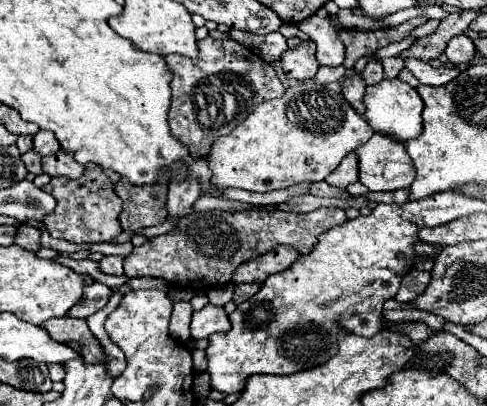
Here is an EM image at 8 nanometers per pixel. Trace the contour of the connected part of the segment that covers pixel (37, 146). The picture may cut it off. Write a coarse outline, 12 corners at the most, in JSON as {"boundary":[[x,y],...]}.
{"boundary":[[38,131],[34,151],[52,155],[60,149],[54,133]]}

